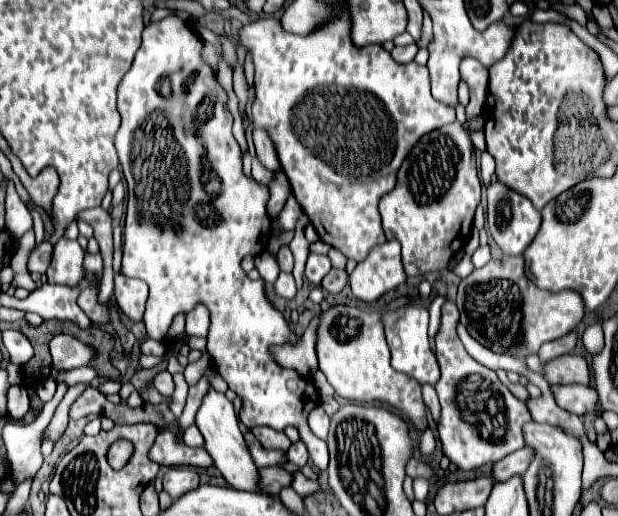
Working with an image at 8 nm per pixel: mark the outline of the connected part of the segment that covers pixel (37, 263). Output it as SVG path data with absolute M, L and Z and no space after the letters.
M41 242L31 250L27 266L29 268L47 268L51 262L51 254L53 254L53 246L49 242Z

